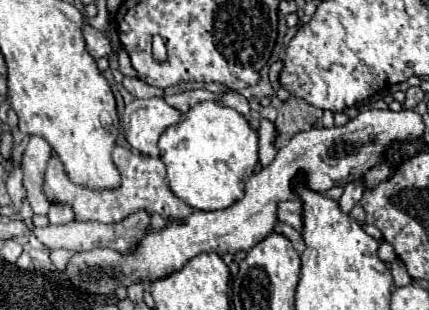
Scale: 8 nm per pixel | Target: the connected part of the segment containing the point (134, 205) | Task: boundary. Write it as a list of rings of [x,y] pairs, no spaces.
[[[115,146],[113,160],[115,160],[115,166],[119,168],[119,172],[123,176],[121,186],[117,190],[97,190],[95,192],[95,190],[73,184],[67,178],[59,158],[53,154],[49,158],[47,172],[45,172],[45,184],[43,184],[49,202],[63,202],[63,204],[73,206],[75,220],[97,220],[97,222],[105,222],[105,224],[121,222],[127,214],[137,212],[141,208],[145,208],[149,214],[157,212],[167,220],[171,220],[171,218],[173,220],[183,220],[191,214],[191,208],[187,204],[183,204],[165,184],[165,166],[163,166],[161,158],[151,158],[151,156]]]

